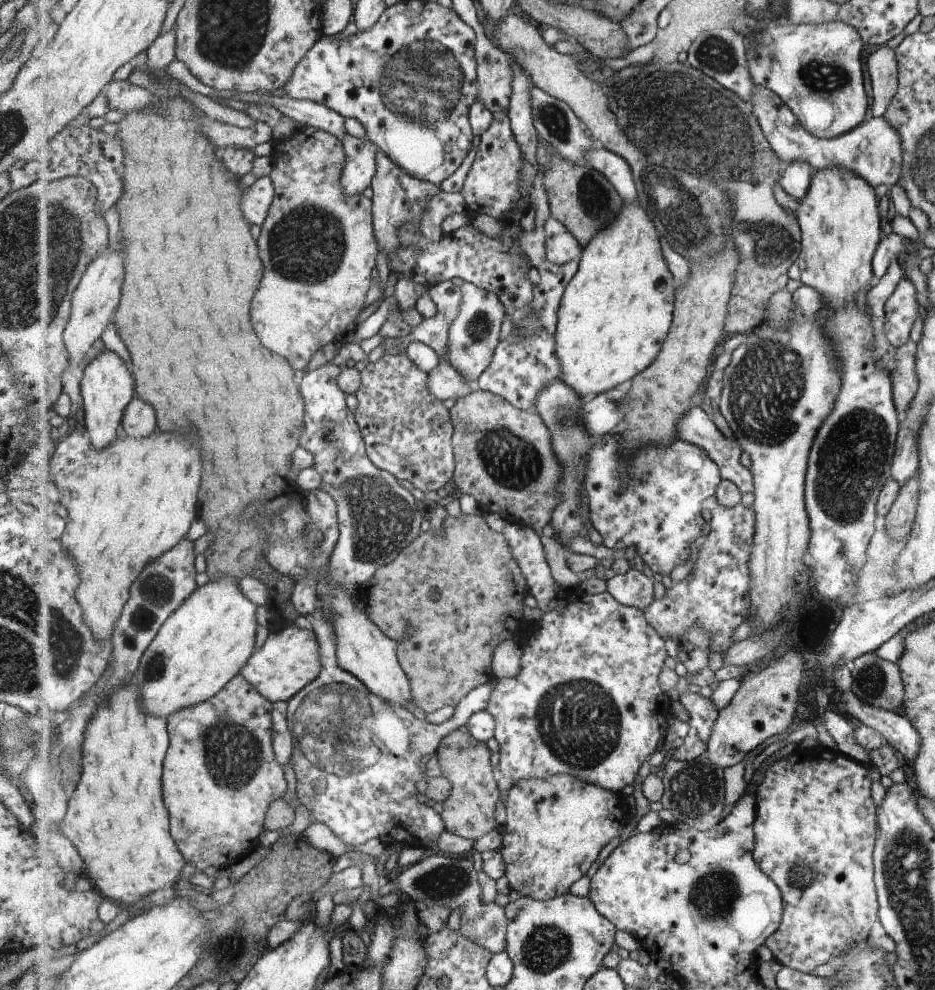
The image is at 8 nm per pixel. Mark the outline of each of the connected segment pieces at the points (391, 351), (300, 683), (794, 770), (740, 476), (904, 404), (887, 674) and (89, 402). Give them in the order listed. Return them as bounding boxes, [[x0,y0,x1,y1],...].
[[356,338,456,494],[239,625,322,704],[754,746,880,972],[677,407,753,493],[892,339,918,416],[852,651,904,711],[79,350,137,451]]

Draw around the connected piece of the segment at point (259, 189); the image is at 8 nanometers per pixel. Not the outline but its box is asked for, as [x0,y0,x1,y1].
[242,177,276,226]

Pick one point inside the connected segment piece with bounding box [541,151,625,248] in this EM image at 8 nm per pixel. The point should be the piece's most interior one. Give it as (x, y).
(582, 199)

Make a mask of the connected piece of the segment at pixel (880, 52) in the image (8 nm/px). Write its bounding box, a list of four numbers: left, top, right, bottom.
[867,46,898,117]

